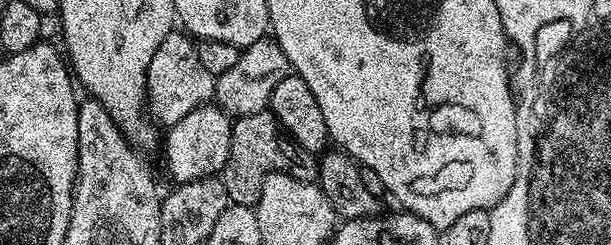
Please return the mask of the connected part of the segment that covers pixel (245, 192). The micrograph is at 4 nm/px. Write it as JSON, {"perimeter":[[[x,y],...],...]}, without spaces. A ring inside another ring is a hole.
{"perimeter":[[[267,109],[233,120],[232,145],[228,149],[228,161],[220,178],[224,189],[228,189],[228,197],[233,206],[257,208],[262,183],[273,171],[283,171],[285,175],[312,183],[318,178],[318,164],[319,160],[315,156],[301,151],[290,140],[290,136],[278,126],[274,115]]]}

